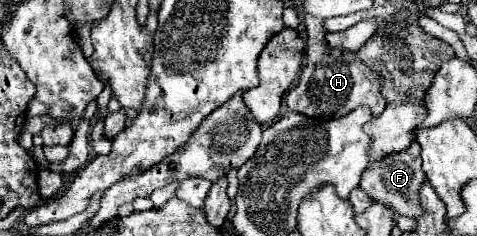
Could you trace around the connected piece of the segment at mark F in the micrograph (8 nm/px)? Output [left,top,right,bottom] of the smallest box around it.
[361,141,427,217]

